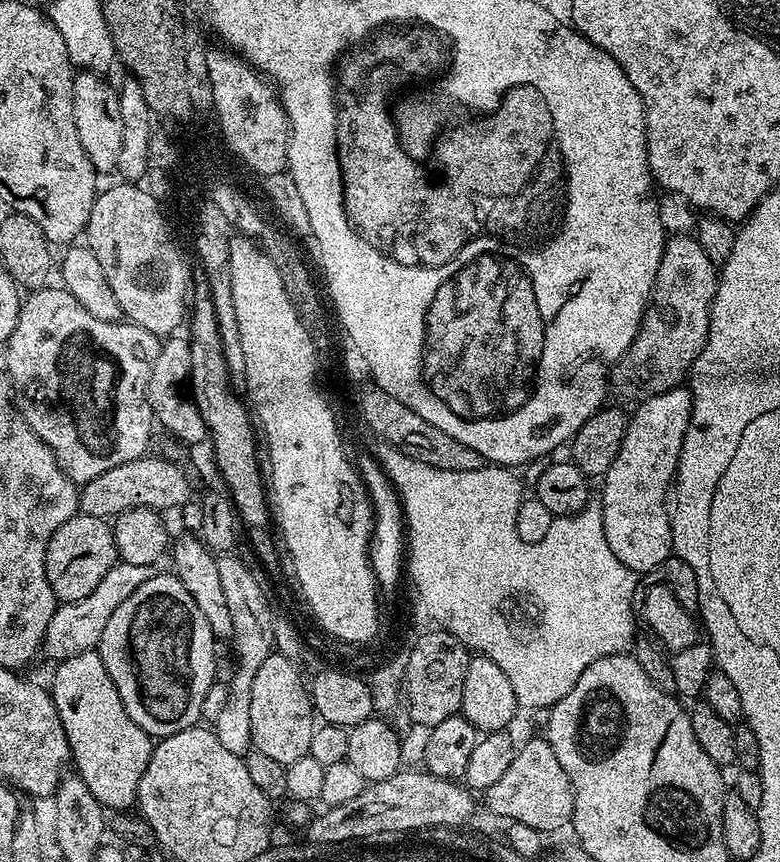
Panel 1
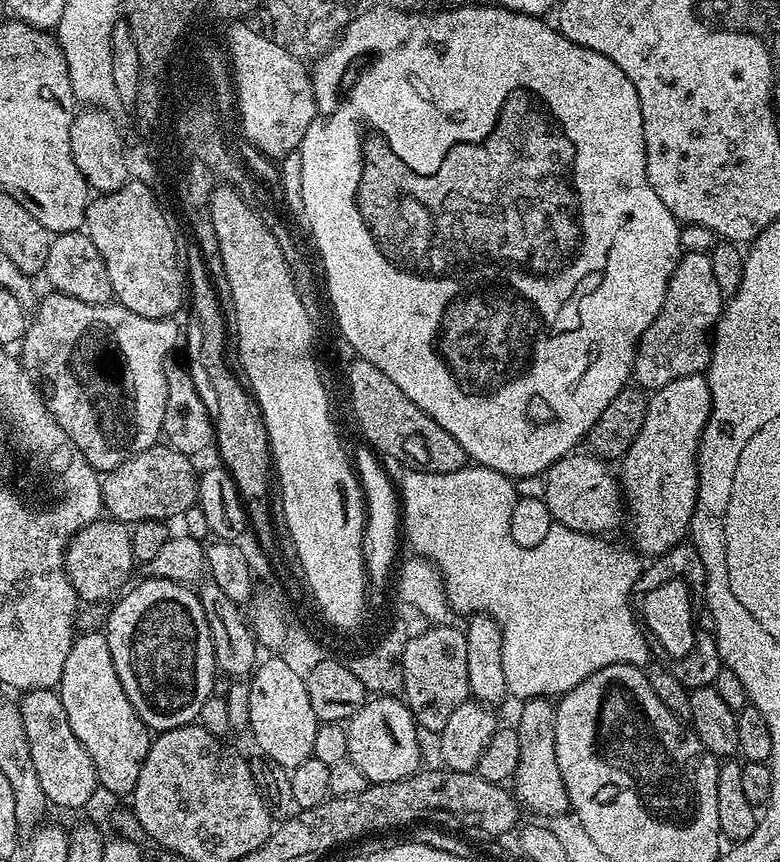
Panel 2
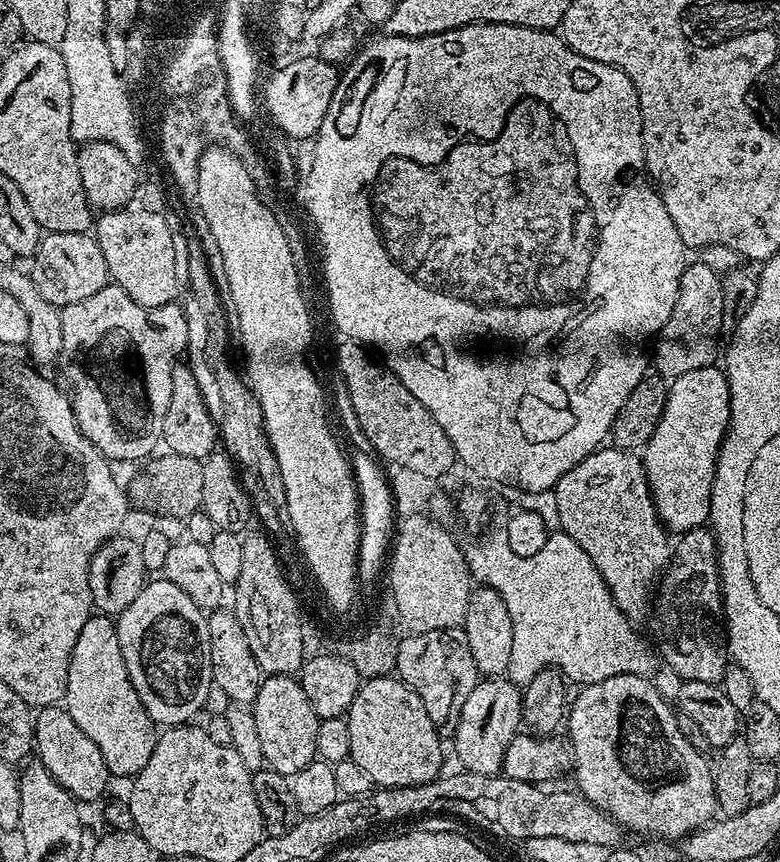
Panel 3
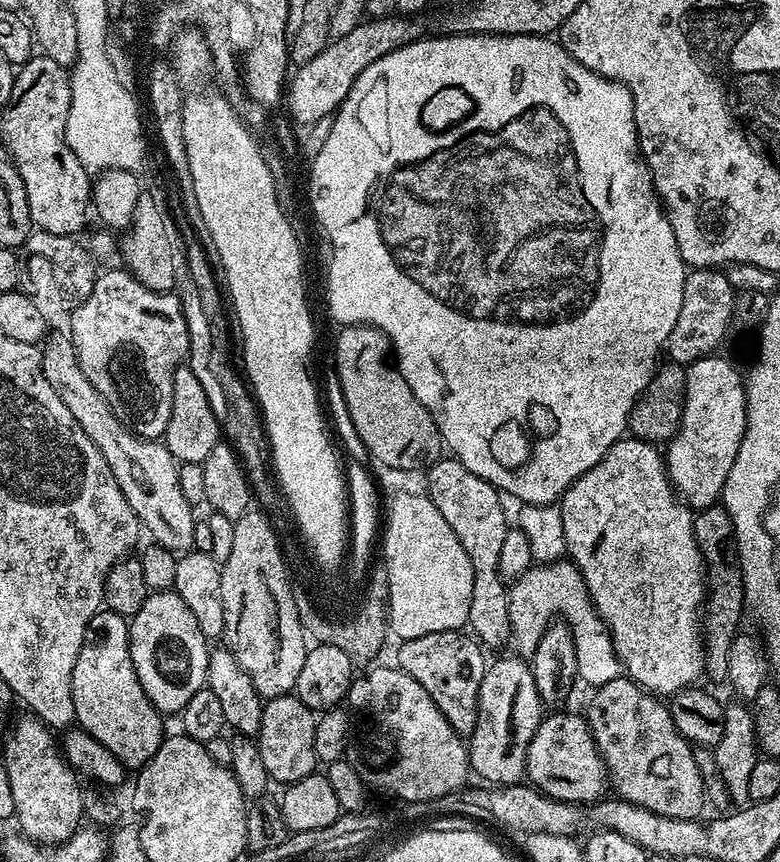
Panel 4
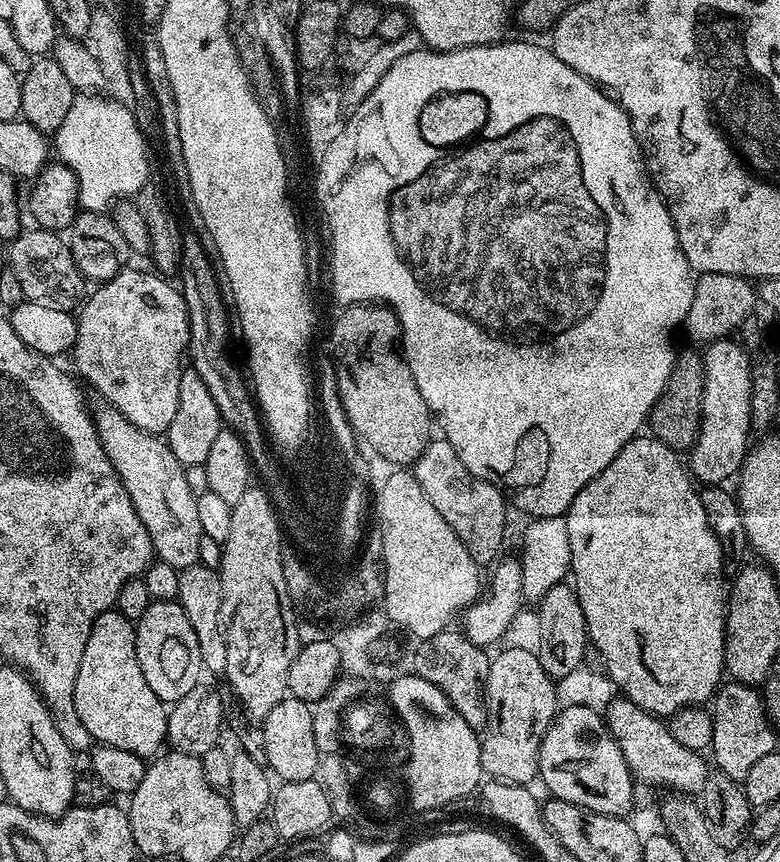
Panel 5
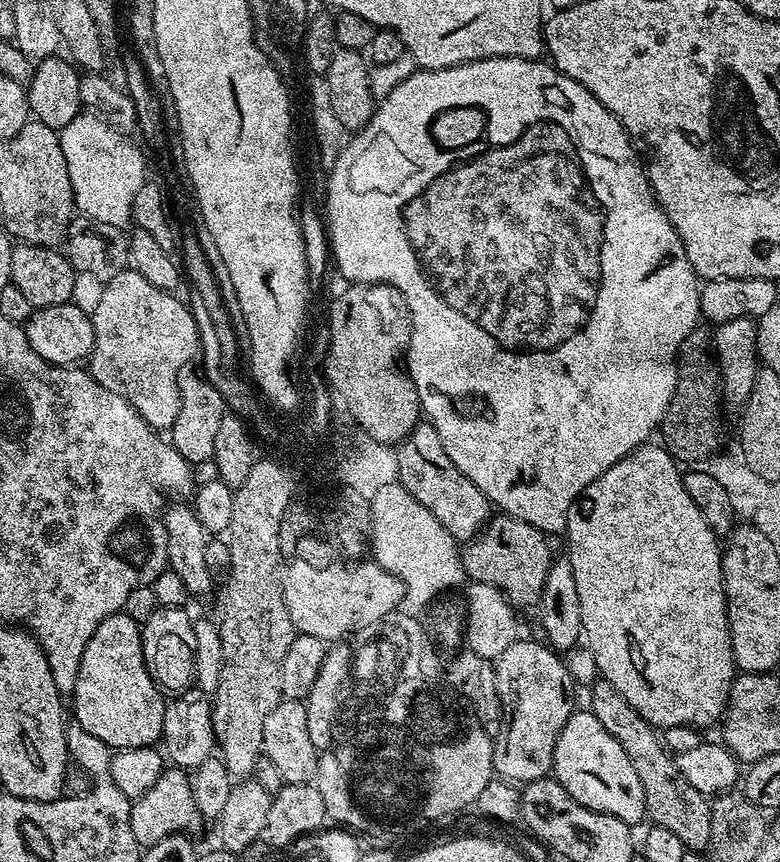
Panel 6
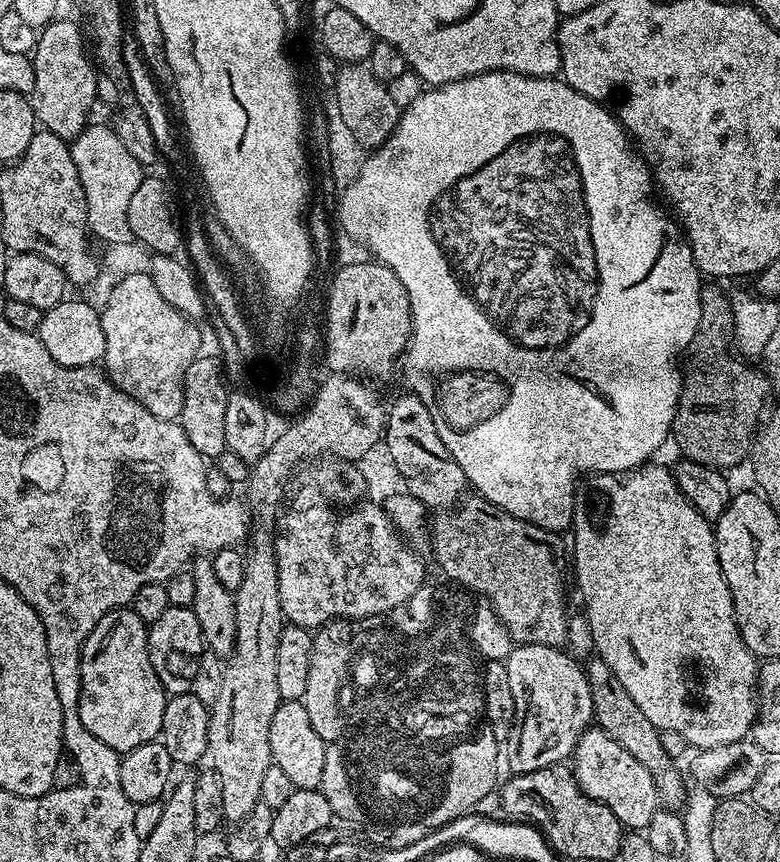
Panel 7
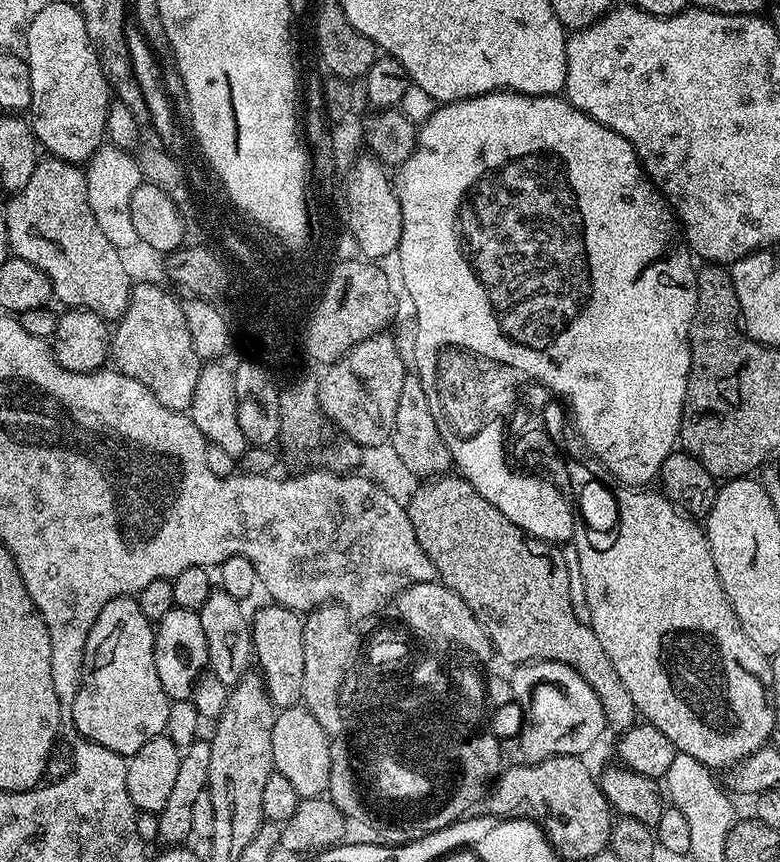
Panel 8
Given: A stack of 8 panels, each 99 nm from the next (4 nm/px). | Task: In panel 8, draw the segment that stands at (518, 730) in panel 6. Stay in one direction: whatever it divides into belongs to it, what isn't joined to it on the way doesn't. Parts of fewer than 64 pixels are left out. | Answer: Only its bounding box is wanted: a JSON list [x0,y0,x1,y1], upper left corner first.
[511,660,606,764]

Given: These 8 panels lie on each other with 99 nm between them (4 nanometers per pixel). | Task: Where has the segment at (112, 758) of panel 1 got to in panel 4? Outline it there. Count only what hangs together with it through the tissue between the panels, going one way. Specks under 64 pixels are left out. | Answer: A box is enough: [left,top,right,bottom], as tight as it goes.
[72,610,164,770]

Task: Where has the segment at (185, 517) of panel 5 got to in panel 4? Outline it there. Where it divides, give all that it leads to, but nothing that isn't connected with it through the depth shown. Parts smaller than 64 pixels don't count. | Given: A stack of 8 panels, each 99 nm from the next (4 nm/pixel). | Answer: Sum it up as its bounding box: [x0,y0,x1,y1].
[41,336,196,554]

